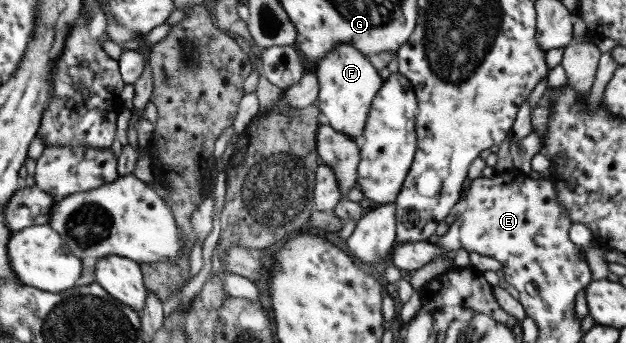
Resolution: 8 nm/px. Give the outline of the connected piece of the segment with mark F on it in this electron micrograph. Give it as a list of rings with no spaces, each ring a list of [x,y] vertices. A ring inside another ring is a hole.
[[[337,43],[312,69],[319,82],[317,103],[324,121],[338,132],[360,141],[372,101],[383,85],[384,80],[379,71],[372,66],[369,57],[346,43]]]

